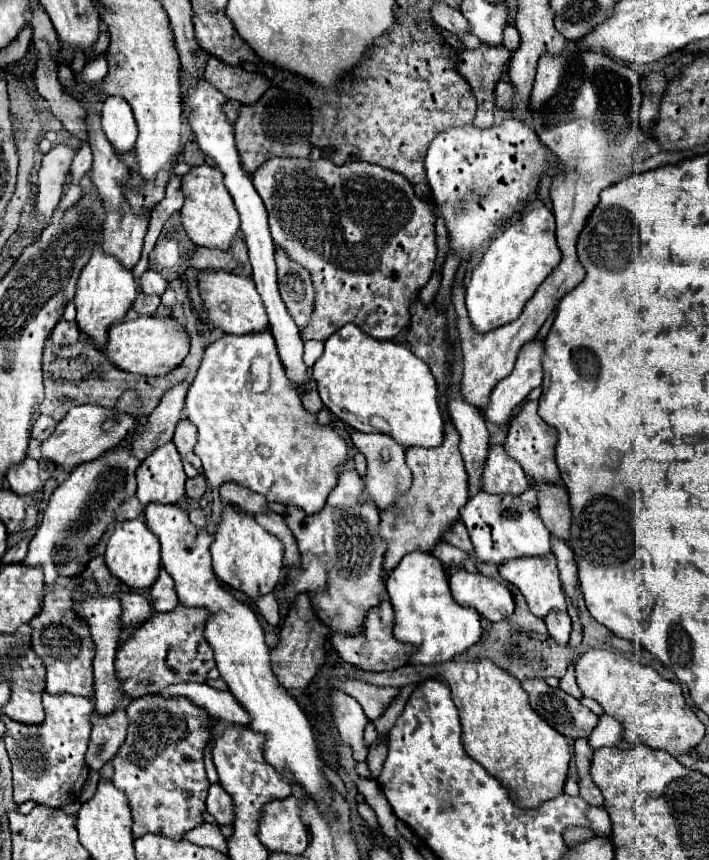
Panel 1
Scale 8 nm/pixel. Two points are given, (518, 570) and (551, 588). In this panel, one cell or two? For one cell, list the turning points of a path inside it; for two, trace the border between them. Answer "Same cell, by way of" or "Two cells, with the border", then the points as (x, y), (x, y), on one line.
Same cell, by way of (534, 580)

